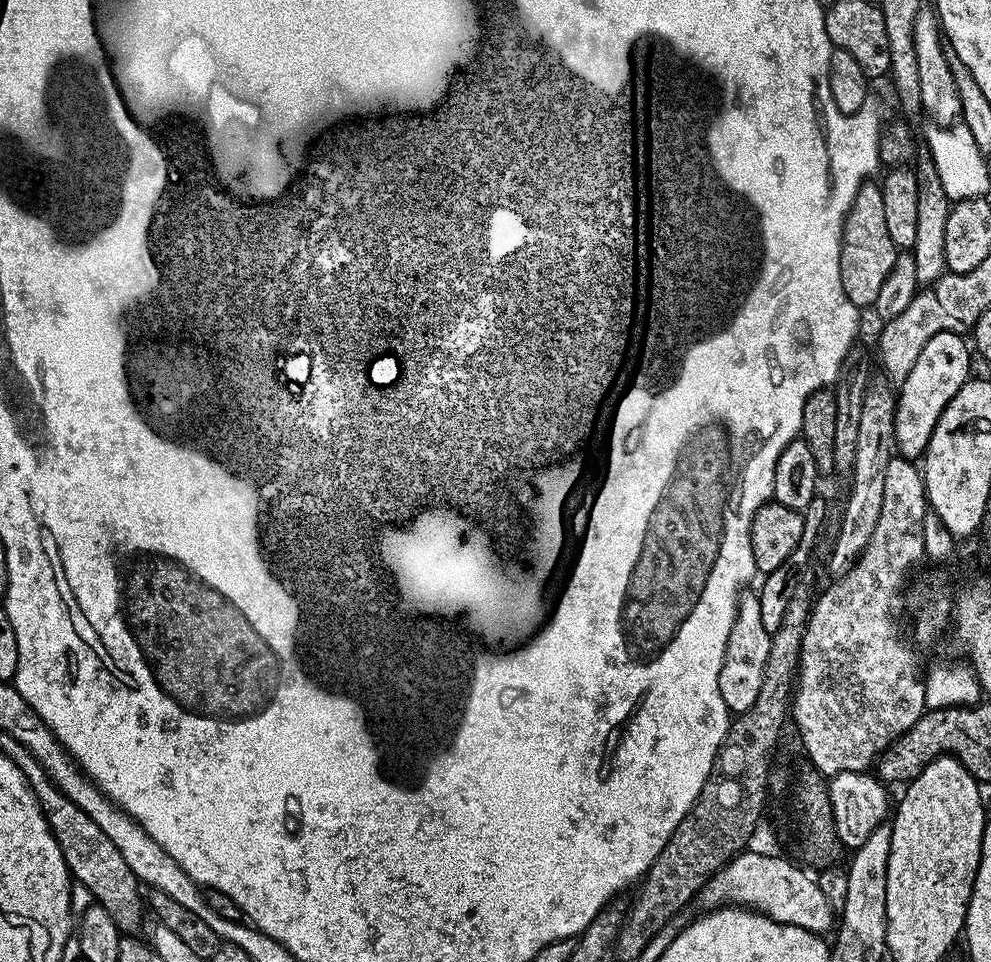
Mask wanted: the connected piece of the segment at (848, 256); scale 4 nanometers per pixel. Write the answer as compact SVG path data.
M866 182L859 188L844 220L844 240L840 245L839 277L842 278L843 292L857 308L868 308L874 304L898 255L887 229L882 192L877 183L872 183Z

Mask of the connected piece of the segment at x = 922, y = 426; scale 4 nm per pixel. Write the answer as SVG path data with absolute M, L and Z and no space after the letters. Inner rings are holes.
M954 332L934 334L918 355L918 360L909 376L899 387L896 396L894 430L896 431L895 451L909 458L920 458L928 451L928 440L944 413L944 407L958 394L958 390L970 378L968 367L972 364L973 353L963 335ZM968 348L969 352L968 353ZM917 456L917 457L916 457Z

